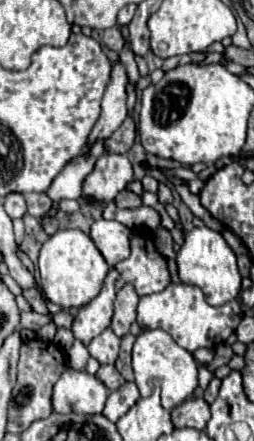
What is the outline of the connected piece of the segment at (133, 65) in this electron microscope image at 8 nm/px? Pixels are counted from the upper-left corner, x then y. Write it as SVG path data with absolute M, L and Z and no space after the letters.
M130 40L125 42L122 51L119 53L119 59L126 68L129 83L136 85L140 78L140 74L134 53L131 51Z

